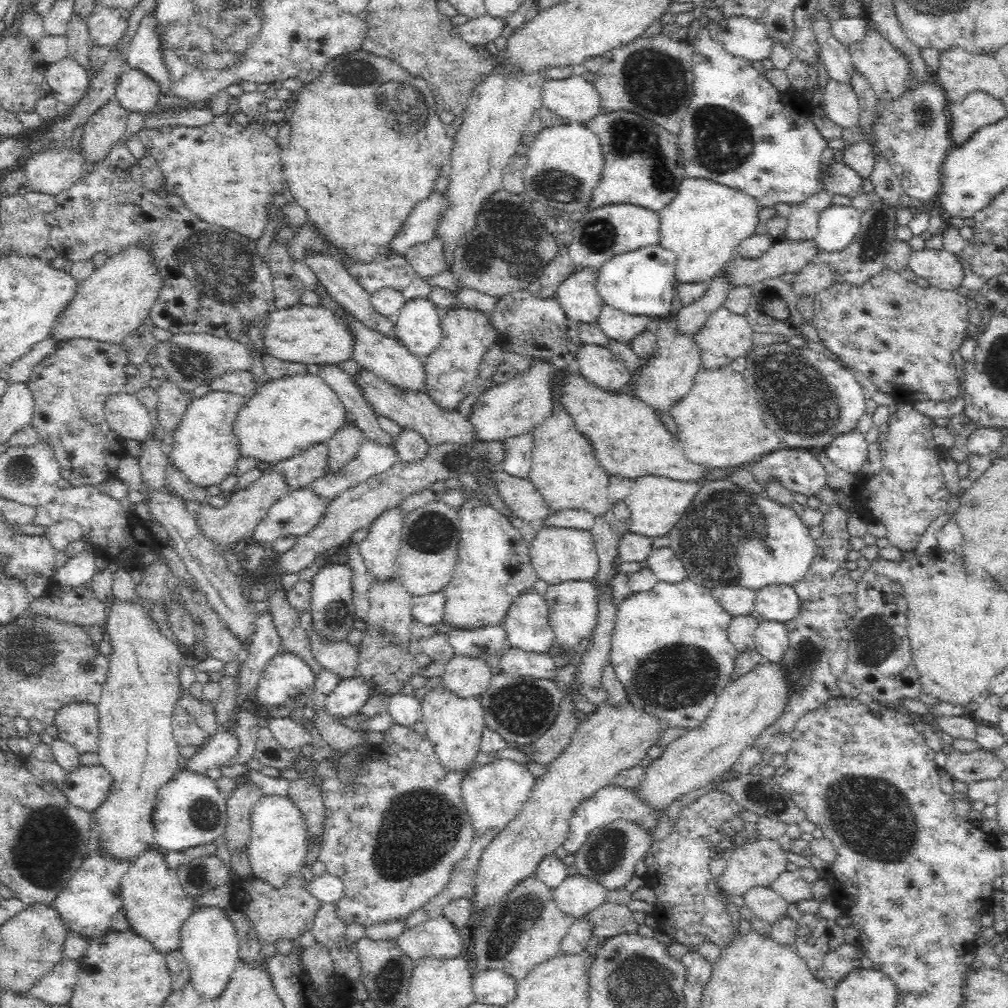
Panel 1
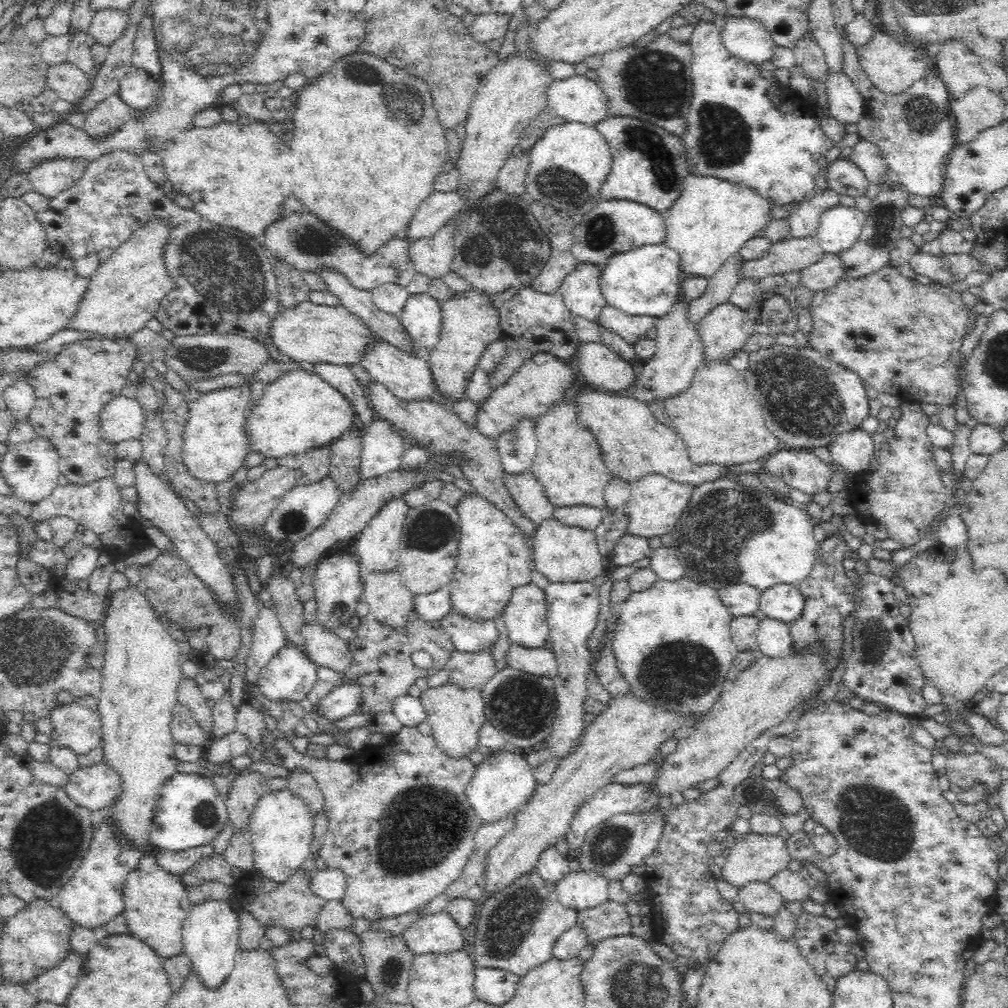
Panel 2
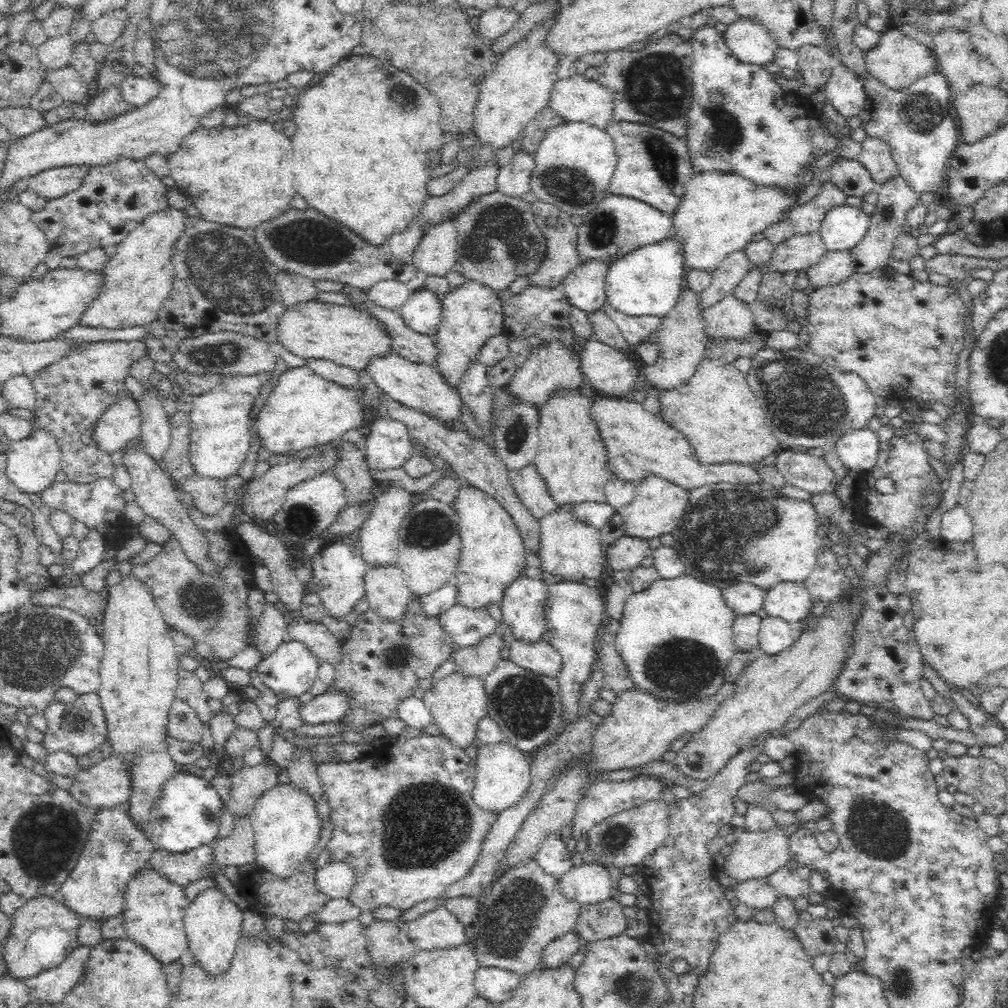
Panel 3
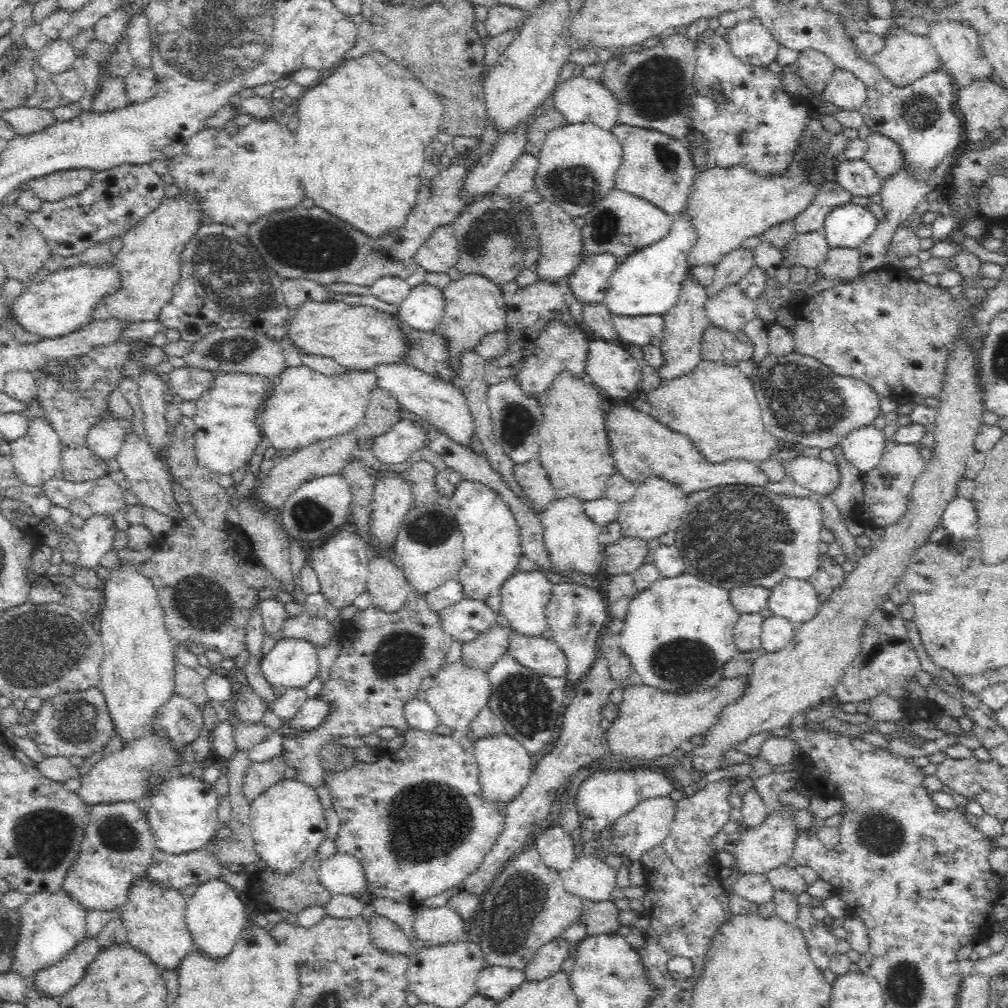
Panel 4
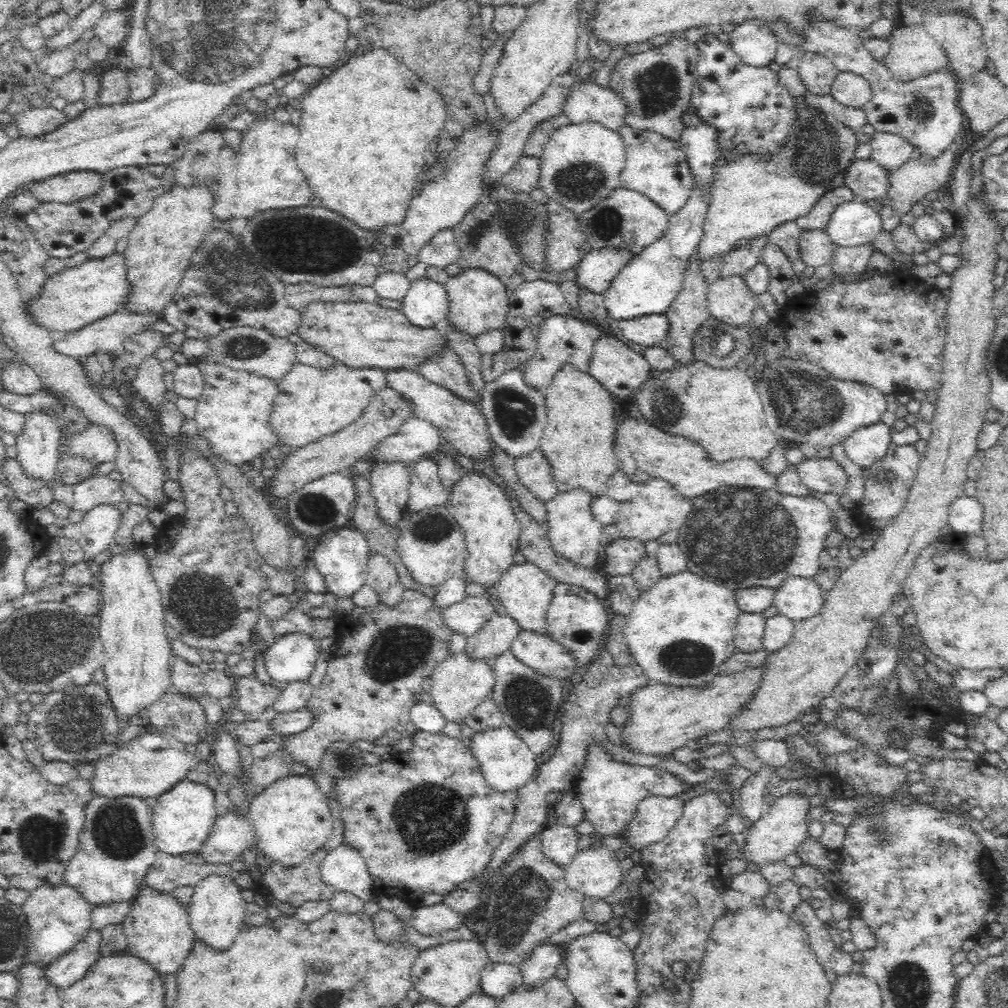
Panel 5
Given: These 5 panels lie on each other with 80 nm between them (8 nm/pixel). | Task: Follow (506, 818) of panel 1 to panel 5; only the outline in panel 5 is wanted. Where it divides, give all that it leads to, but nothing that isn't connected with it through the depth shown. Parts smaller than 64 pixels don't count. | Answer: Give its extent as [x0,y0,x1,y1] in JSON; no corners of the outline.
[471,723,539,790]

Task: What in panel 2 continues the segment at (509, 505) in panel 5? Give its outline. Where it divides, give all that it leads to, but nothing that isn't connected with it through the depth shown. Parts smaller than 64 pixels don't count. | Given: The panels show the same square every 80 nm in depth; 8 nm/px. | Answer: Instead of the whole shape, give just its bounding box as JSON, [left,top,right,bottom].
[448,493,532,621]

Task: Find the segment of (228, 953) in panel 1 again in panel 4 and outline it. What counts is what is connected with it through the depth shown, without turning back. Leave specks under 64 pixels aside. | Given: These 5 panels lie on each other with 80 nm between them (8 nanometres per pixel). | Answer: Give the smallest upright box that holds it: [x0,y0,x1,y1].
[186,879,247,957]

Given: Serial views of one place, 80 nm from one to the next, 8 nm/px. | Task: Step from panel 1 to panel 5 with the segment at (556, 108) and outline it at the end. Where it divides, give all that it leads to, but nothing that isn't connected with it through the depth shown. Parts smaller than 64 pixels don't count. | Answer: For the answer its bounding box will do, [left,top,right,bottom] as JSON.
[563,83,628,133]

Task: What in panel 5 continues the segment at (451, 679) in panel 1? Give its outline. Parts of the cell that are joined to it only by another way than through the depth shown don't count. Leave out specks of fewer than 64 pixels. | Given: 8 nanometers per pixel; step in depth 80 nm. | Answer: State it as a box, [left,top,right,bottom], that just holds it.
[465,612,522,662]

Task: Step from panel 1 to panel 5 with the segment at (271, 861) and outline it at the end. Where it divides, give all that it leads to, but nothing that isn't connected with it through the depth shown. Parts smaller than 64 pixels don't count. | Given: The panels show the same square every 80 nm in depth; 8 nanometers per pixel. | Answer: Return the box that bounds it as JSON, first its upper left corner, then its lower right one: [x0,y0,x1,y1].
[248,774,336,867]

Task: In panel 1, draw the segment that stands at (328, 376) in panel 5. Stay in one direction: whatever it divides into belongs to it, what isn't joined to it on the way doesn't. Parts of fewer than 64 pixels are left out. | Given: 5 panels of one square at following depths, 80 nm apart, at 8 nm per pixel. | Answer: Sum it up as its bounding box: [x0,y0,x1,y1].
[236,375,346,464]

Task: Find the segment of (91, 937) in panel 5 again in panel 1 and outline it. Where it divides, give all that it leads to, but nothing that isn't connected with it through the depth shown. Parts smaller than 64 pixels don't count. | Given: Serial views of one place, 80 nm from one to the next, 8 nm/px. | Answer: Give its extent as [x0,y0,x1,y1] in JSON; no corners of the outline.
[28,958,79,1005]

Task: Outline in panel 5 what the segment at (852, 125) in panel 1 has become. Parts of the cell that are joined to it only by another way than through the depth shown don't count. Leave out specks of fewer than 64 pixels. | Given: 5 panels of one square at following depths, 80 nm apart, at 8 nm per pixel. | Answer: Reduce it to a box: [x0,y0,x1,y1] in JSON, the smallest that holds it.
[831,72,873,109]

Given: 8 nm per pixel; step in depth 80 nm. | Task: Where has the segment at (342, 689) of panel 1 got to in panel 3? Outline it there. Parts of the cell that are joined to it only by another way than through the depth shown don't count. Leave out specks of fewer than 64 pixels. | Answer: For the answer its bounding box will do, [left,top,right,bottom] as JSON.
[299,691,346,724]

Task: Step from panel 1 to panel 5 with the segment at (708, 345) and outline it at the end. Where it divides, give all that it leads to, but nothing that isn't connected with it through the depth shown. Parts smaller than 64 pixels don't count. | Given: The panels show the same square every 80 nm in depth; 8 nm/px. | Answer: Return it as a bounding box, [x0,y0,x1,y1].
[707,275,759,325]

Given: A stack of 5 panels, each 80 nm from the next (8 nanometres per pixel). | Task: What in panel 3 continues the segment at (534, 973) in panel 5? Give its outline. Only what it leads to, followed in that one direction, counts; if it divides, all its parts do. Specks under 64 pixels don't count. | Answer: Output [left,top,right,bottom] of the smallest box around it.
[537,930,582,970]

